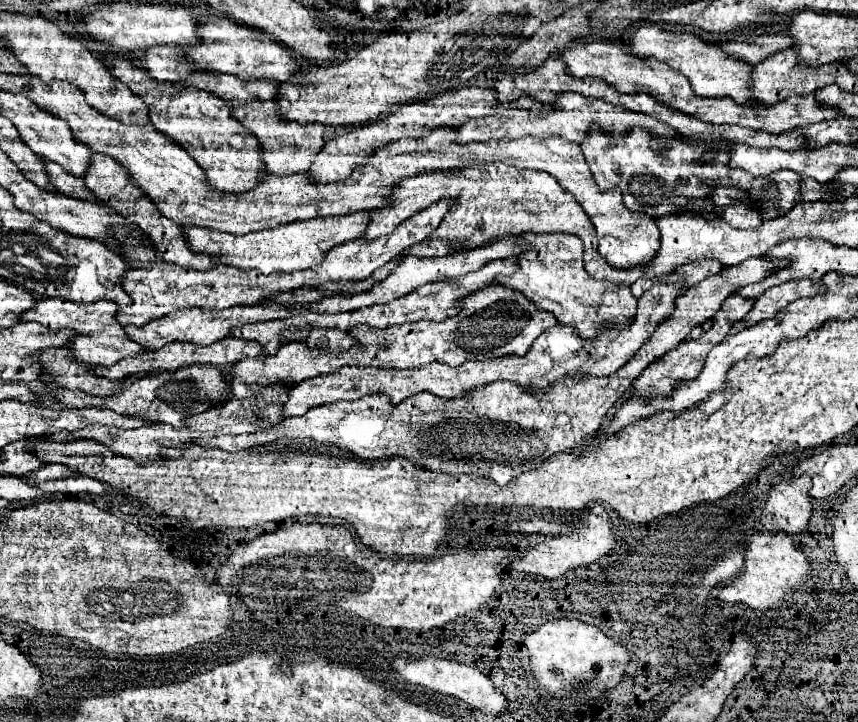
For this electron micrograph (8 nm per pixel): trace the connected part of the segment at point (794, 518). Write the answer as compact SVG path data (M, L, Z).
M810 476L808 478L792 478L788 482L776 484L768 492L768 500L762 508L762 522L764 530L768 532L786 532L796 534L808 524L810 520Z

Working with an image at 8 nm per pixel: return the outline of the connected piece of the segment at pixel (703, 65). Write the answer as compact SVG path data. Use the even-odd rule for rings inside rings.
M644 24L636 30L636 38L628 40L624 44L630 54L642 56L642 58L656 58L660 62L666 62L670 68L682 72L688 76L694 92L700 96L716 96L716 98L732 98L738 104L752 104L756 106L758 100L752 96L752 66L740 58L734 58L732 54L722 52L722 48L704 42L700 36L692 32L666 32L658 28L656 24Z

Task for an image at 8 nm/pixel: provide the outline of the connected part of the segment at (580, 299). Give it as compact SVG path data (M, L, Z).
M524 232L520 234L520 238L528 244L528 250L516 256L516 262L520 266L520 270L512 276L498 276L492 284L500 284L506 288L514 288L518 292L522 292L528 300L532 300L538 308L548 310L556 316L556 320L564 326L572 326L578 330L578 334L586 340L592 340L596 336L596 332L600 328L606 326L616 326L616 328L626 328L632 324L634 320L634 312L636 312L636 298L632 296L628 286L616 286L610 282L598 282L592 280L588 276L588 272L584 270L584 262L582 262L582 242L578 240L578 236L570 236L570 234L534 234L534 232Z

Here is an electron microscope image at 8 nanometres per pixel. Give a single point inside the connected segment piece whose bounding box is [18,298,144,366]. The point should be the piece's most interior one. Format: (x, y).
(98, 340)

